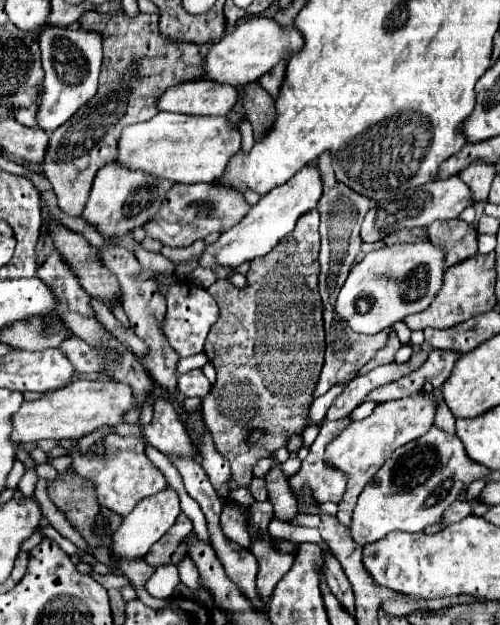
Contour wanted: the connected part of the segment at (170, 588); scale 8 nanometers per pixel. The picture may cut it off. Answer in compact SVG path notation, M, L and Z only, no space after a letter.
M166 564L166 566L156 568L154 576L146 582L146 590L154 598L170 598L178 584L180 584L180 576L178 576L176 566Z

